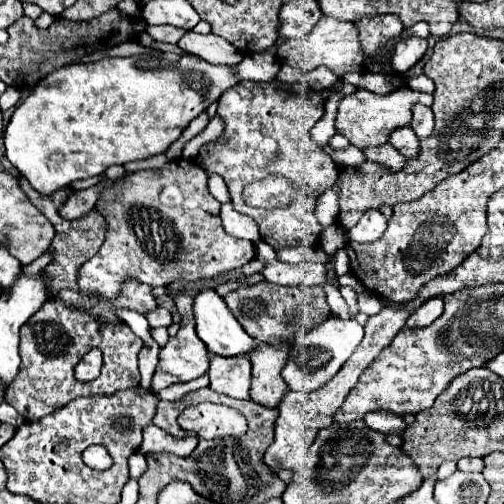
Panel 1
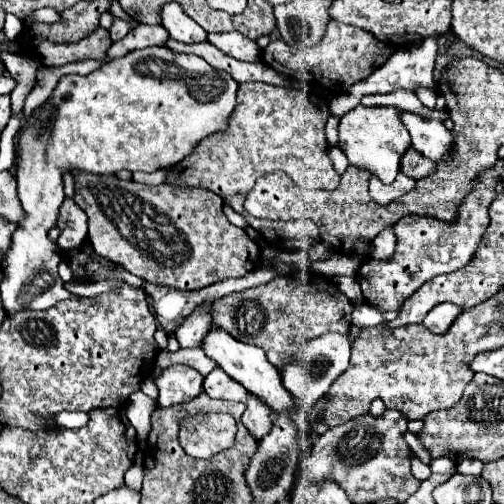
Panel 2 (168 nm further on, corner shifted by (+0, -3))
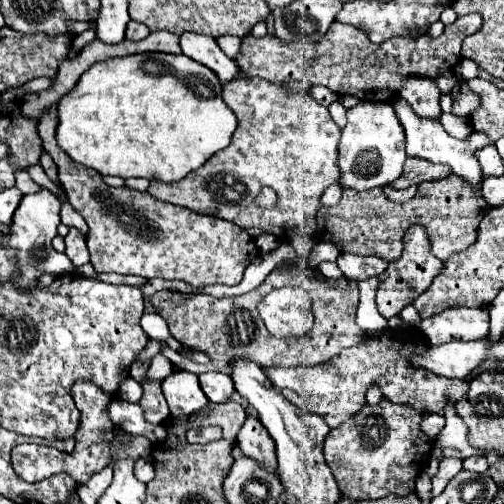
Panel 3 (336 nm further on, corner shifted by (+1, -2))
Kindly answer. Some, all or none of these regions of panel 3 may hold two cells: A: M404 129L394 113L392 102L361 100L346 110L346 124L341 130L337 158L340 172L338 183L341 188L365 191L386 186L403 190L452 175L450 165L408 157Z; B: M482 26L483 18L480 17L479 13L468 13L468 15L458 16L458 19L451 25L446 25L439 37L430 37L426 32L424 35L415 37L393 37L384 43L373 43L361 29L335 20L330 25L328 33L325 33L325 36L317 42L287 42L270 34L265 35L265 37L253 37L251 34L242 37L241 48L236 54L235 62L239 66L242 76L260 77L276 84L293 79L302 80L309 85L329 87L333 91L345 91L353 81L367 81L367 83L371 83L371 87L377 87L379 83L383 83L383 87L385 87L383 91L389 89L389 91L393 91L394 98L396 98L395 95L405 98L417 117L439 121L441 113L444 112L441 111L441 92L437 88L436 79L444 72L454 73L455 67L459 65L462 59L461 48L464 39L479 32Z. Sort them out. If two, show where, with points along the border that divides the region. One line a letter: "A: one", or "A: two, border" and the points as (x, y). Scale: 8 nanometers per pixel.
A: two, border (407, 156), (402, 166), (402, 171), (388, 186)
B: two, border (435, 80), (427, 76), (408, 74), (402, 80), (397, 91), (399, 95)

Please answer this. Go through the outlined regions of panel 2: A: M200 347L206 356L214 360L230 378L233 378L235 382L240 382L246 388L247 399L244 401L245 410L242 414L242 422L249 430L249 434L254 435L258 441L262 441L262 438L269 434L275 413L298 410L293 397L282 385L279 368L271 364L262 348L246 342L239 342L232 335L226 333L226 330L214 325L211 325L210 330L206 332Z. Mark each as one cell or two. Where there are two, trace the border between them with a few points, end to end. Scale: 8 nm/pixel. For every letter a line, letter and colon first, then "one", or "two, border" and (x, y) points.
A: two, border (247, 393), (253, 393), (275, 412)

